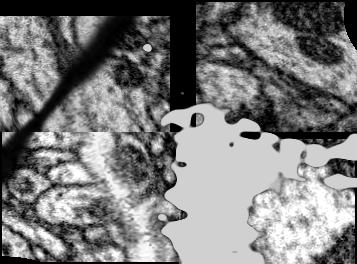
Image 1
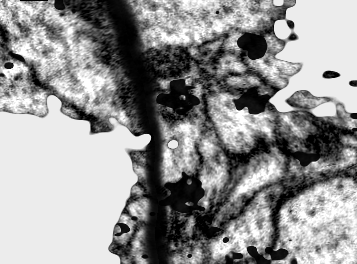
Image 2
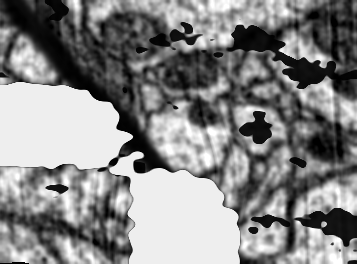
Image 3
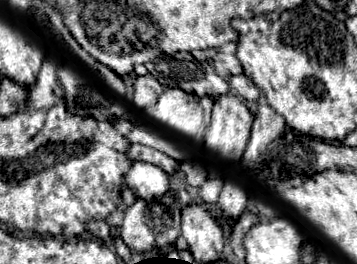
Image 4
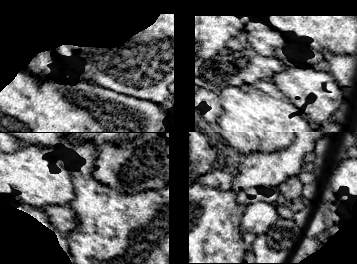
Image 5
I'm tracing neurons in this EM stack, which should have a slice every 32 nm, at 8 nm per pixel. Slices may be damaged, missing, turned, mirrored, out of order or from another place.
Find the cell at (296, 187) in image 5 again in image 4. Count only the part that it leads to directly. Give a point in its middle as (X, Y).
(194, 174)

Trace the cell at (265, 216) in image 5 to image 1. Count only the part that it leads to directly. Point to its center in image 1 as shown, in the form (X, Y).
(64, 174)

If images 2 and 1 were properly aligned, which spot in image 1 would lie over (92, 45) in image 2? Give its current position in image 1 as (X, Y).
(50, 57)

